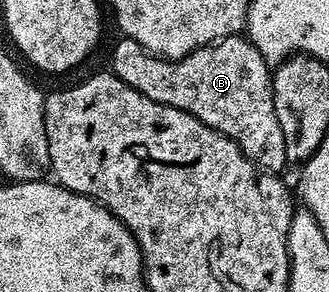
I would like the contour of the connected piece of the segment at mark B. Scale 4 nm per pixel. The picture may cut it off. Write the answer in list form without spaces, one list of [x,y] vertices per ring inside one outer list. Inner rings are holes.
[[[230,34],[177,60],[159,58],[131,38],[119,39],[114,46],[112,73],[121,82],[148,96],[148,100],[191,114],[208,128],[231,138],[259,170],[287,169],[284,132],[280,132],[274,107],[272,70],[249,38]]]

